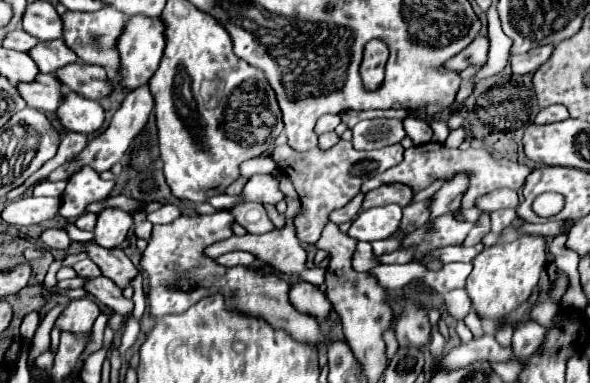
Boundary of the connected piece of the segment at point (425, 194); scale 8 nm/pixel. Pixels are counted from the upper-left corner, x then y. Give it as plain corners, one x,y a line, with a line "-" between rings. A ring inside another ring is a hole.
444,179
435,180
426,189
416,193
413,197
412,203
430,198
435,192
437,192
444,185
445,182
446,181

